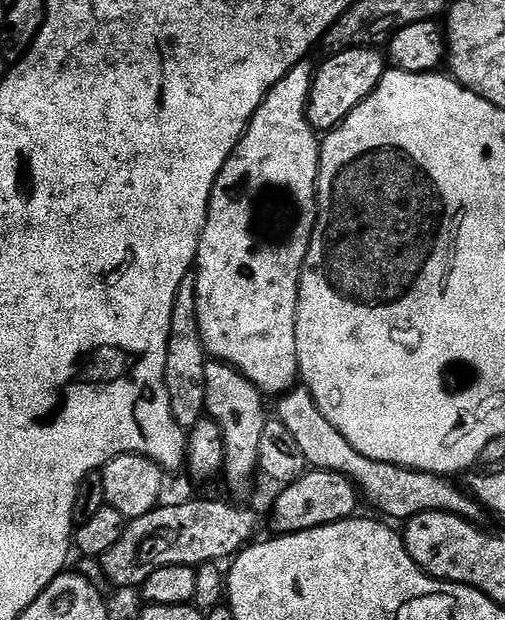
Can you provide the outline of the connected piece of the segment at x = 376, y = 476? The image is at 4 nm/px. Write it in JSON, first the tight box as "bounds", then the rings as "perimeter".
{"bounds":[275,387,482,523],"perimeter":[[[297,387],[283,394],[275,402],[275,420],[280,421],[294,435],[298,448],[307,459],[312,469],[325,469],[334,471],[348,477],[360,490],[360,496],[368,501],[385,518],[397,517],[400,523],[407,522],[419,513],[453,513],[456,517],[464,517],[473,523],[479,522],[482,514],[482,506],[479,501],[473,499],[467,492],[459,493],[456,490],[455,480],[439,473],[420,473],[416,469],[404,469],[401,465],[390,465],[366,459],[339,433],[316,408],[312,391],[307,387]]]}

